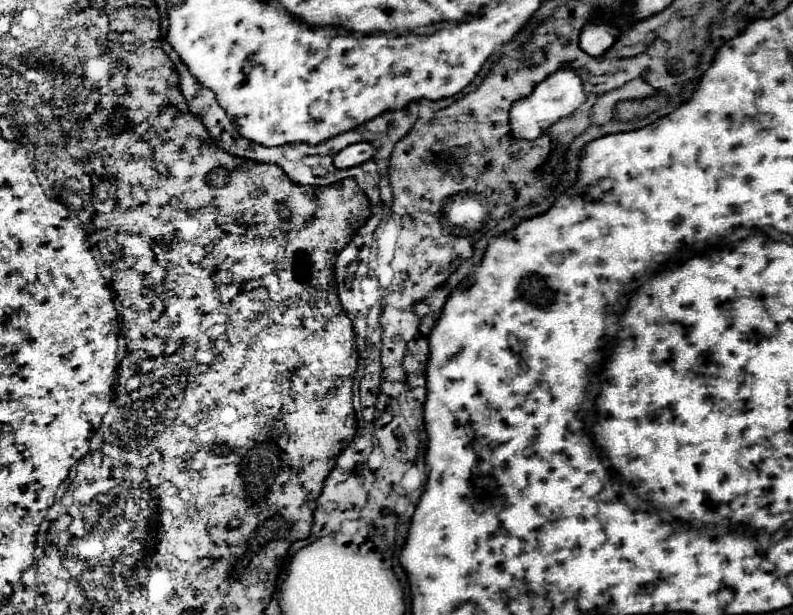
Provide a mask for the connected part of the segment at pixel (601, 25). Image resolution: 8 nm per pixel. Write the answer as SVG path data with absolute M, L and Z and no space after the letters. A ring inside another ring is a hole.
M598 19L582 29L580 47L592 57L600 57L612 47L616 37L618 37L618 27L612 27L608 19Z

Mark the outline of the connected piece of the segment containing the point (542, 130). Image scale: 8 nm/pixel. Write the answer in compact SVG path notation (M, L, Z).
M564 65L562 69L554 71L554 75L548 75L544 81L536 83L528 97L522 97L518 99L518 103L512 103L510 113L508 113L510 135L514 139L536 141L542 135L546 135L554 123L572 115L584 101L586 101L586 93L584 93L584 83L578 71L572 65Z

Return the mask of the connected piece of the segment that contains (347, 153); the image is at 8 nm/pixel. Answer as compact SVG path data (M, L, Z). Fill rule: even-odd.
M354 143L354 145L338 151L334 155L334 163L338 169L348 169L348 167L356 167L356 165L370 161L374 153L376 153L376 149L370 143Z

